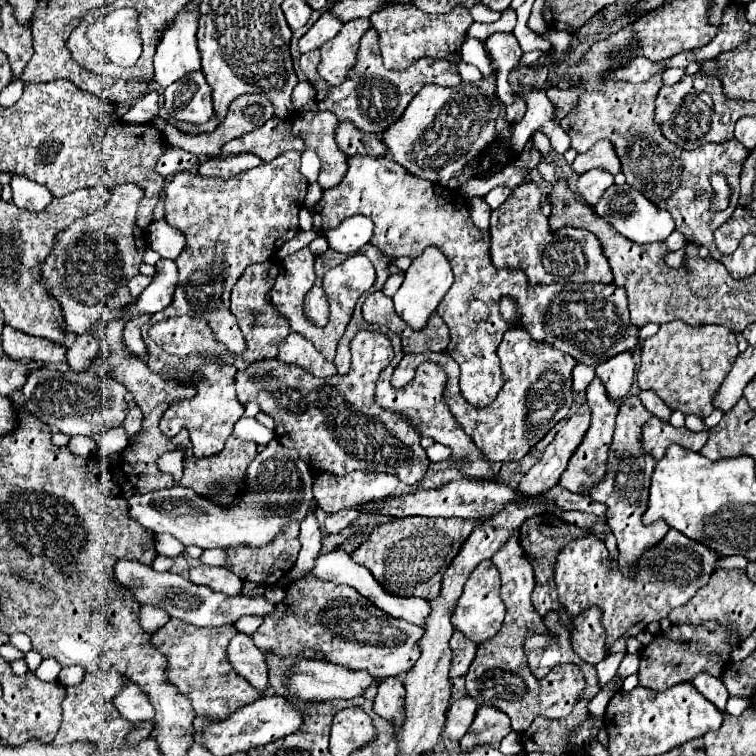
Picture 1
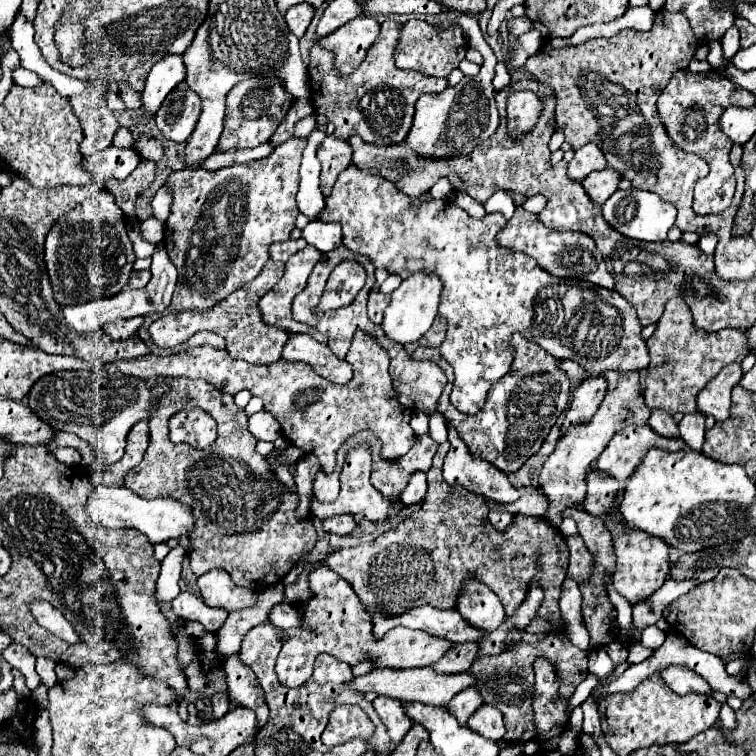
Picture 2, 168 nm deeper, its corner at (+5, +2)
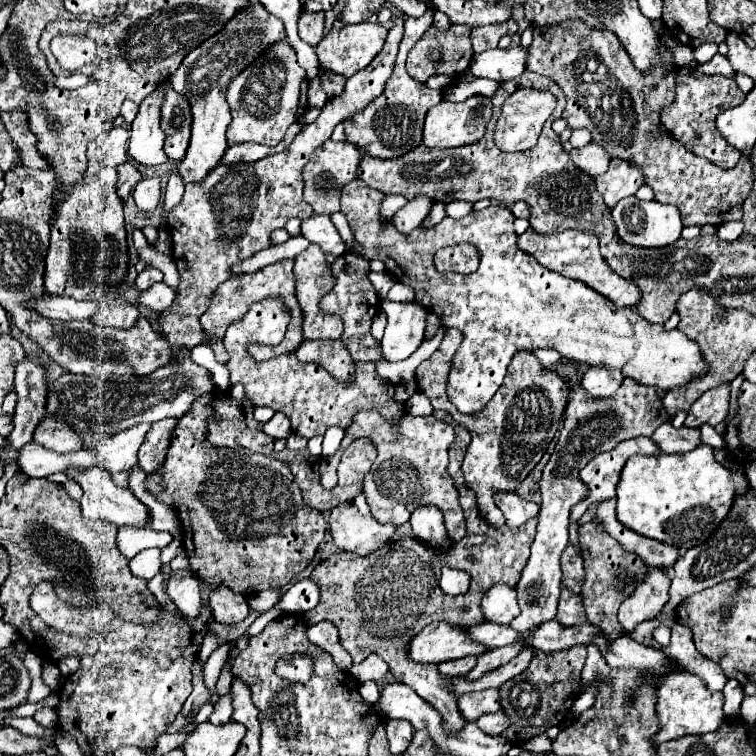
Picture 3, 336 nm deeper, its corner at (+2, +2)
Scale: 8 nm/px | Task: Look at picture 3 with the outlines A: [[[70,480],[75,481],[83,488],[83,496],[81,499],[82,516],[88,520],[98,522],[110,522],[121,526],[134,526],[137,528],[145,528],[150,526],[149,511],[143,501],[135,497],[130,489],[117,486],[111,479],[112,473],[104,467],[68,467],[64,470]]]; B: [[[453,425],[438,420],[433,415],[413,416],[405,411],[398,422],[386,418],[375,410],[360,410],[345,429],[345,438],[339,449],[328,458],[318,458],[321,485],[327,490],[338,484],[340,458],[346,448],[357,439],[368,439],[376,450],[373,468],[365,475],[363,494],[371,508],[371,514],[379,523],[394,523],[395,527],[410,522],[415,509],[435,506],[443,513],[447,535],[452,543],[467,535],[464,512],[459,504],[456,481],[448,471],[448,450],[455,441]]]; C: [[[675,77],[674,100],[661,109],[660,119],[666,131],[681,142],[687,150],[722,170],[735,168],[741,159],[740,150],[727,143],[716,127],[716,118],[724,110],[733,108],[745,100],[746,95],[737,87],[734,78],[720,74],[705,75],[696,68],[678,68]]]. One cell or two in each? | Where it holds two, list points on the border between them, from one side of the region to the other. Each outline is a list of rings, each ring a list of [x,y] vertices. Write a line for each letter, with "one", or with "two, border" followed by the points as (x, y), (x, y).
A: one
B: one
C: one

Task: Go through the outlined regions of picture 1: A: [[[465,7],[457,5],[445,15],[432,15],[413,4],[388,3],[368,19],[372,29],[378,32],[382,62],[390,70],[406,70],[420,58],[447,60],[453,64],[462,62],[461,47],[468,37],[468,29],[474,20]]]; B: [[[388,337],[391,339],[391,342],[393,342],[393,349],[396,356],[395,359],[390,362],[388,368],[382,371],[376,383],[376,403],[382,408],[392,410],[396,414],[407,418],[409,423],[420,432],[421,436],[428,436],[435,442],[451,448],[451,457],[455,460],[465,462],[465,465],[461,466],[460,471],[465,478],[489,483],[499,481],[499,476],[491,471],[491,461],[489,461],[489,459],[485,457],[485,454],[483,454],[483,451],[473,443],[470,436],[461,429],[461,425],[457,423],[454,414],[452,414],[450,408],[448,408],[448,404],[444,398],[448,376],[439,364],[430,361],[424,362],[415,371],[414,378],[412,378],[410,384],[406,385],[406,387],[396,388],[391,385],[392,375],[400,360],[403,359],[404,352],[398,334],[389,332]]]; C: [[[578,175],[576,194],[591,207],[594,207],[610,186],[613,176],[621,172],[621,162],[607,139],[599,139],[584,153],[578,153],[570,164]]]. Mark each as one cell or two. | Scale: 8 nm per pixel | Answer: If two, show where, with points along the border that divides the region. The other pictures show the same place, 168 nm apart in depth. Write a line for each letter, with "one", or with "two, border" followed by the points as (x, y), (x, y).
A: one
B: one
C: two, border (614, 174), (596, 167), (578, 176)

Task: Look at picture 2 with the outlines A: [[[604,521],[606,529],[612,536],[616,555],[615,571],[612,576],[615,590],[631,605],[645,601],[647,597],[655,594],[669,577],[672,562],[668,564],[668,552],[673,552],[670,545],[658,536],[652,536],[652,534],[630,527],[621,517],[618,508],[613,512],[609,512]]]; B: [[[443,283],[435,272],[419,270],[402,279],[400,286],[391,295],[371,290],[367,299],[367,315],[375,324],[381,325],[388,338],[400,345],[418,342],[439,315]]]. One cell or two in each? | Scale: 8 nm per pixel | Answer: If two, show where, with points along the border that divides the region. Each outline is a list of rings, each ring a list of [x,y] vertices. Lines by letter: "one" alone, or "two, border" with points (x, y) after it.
A: one
B: two, border (390, 295), (383, 312), (381, 324)

